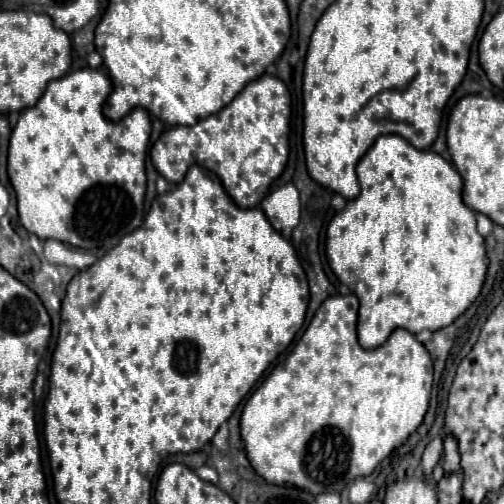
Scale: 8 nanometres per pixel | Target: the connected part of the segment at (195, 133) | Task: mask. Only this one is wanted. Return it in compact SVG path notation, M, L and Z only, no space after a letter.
M263 74L259 80L253 80L251 84L247 84L247 88L243 88L243 92L239 92L239 96L235 96L233 102L231 102L227 108L223 108L221 112L217 112L217 114L213 114L213 116L205 118L205 120L199 120L195 126L173 126L173 128L169 128L167 132L163 132L163 136L161 136L161 138L153 144L153 148L151 148L151 160L153 160L155 168L157 168L157 172L159 172L167 182L173 182L173 184L179 184L179 180L183 180L183 176L187 174L187 168L189 168L189 166L199 164L199 166L215 172L215 174L223 180L223 186L227 188L227 194L235 200L235 204L239 204L239 208L257 208L257 206L261 204L263 196L269 192L269 186L271 186L271 184L283 174L283 170L285 170L285 164L287 164L287 158L289 158L289 118L291 118L291 96L289 96L287 86L285 86L279 78L269 76L269 74Z

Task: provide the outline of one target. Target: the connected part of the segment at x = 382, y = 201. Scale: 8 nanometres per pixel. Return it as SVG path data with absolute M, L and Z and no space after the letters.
M387 134L387 136L379 136L375 140L375 144L369 148L369 152L359 160L357 164L357 178L361 184L361 194L355 200L349 200L345 210L341 210L339 214L335 214L335 218L331 220L329 228L327 228L327 260L331 270L335 272L335 276L347 284L359 298L361 308L359 308L359 326L357 326L357 334L359 334L359 344L367 350L379 348L381 344L387 342L387 338L391 336L393 330L397 328L405 328L411 334L419 334L423 328L429 328L431 332L441 330L449 324L453 324L479 296L483 282L485 282L485 274L489 268L489 258L487 258L487 250L485 250L485 238L477 232L477 222L475 222L475 212L471 208L465 206L463 202L463 180L459 176L459 172L455 172L455 168L445 162L437 152L421 152L417 148L413 148L407 140L403 140L397 134Z

